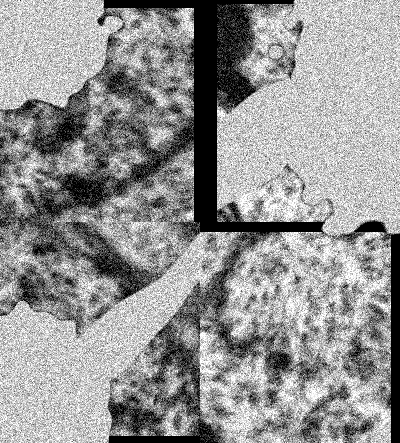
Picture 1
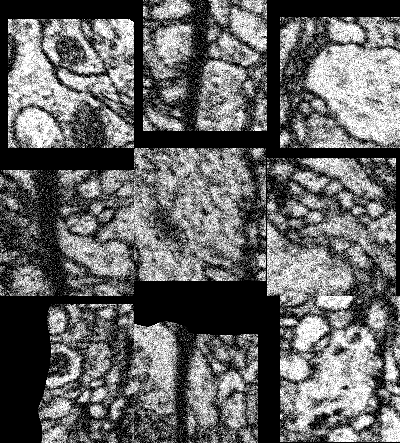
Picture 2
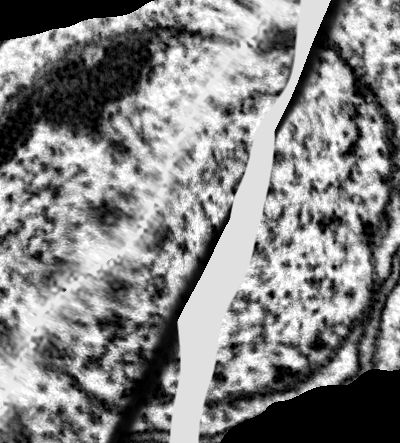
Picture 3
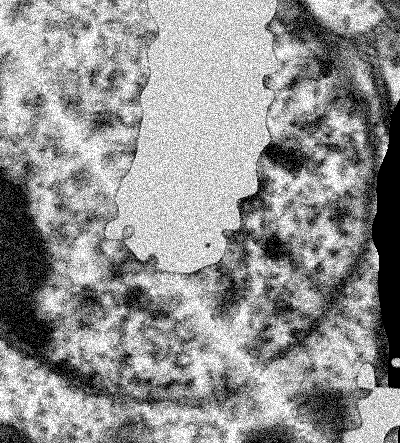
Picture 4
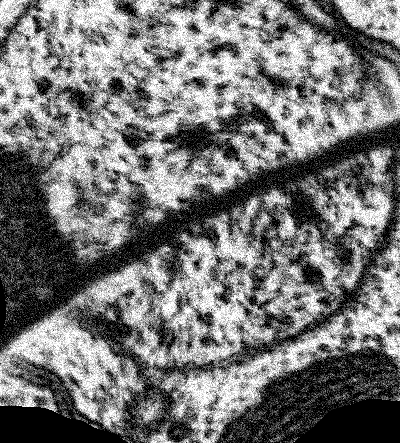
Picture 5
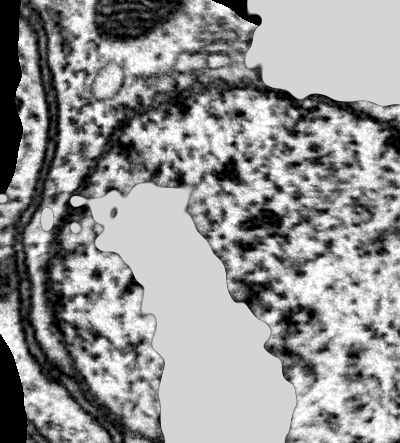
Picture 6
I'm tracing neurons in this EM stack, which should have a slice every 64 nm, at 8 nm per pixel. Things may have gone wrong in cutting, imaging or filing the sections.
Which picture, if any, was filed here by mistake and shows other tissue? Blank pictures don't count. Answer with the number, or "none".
2

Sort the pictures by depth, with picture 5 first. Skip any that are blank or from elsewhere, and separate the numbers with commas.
5, 4, 1, 3, 6

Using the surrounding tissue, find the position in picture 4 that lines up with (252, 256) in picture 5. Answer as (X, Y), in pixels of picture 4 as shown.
(219, 294)

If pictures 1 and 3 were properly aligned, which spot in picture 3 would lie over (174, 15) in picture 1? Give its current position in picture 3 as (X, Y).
(246, 354)

